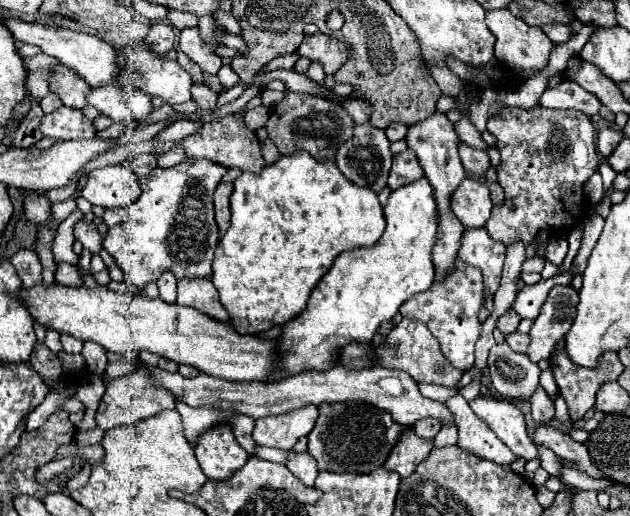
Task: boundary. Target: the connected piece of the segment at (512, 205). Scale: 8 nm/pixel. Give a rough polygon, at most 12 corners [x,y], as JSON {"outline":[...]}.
{"outline":[[582,111],[488,119],[504,205],[494,241],[568,235],[600,165]]}

